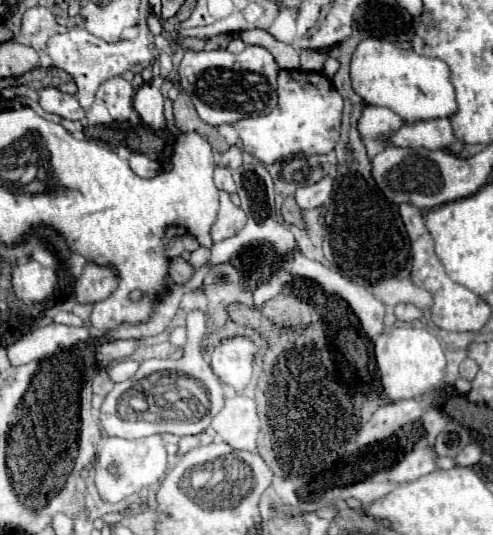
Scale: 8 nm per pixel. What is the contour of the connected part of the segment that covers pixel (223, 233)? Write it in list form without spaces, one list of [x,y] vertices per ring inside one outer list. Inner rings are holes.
[[[221,192],[221,206],[219,206],[219,216],[217,222],[211,228],[211,238],[213,242],[225,240],[235,236],[247,222],[247,216],[241,208],[237,208],[227,192]]]

